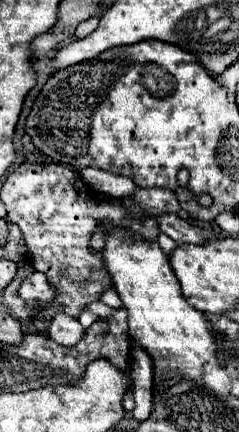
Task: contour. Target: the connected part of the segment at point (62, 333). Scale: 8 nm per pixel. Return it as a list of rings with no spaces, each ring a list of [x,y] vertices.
[[[58,312],[50,322],[48,336],[62,346],[74,346],[84,336],[84,328],[76,318],[66,316],[66,312]]]

